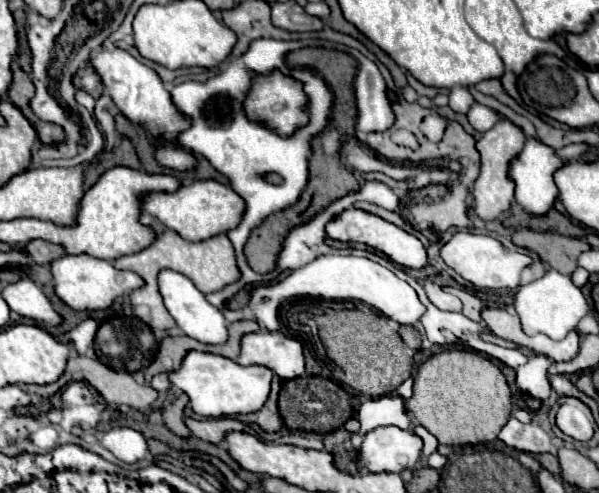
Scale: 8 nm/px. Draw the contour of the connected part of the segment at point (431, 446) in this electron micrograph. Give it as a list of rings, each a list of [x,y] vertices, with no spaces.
[[[414,426],[414,432],[424,440],[424,450],[422,450],[424,456],[430,456],[432,452],[438,450],[438,446],[440,446],[438,440],[436,440],[436,438],[434,438],[434,436],[424,428],[424,426]]]

